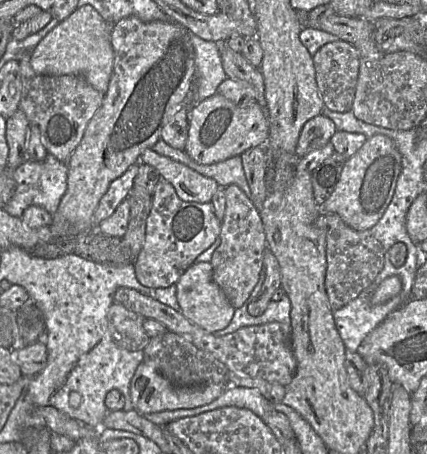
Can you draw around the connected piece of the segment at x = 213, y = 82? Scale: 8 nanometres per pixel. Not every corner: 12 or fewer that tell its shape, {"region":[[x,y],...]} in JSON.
{"region":[[190,33],[195,54],[191,104],[227,79],[219,45]]}

